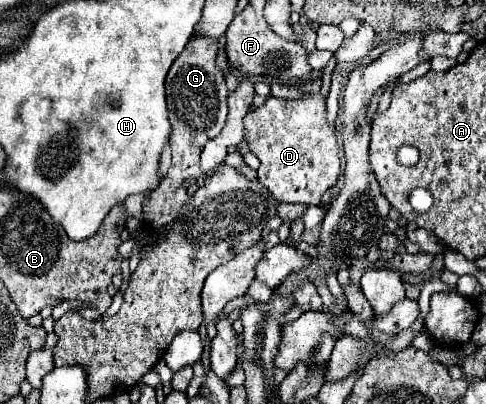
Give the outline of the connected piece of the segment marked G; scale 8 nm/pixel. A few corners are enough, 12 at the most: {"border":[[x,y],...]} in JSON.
{"border":[[192,38],[166,76],[172,166],[142,220],[170,224],[204,184],[228,90],[216,40]]}

